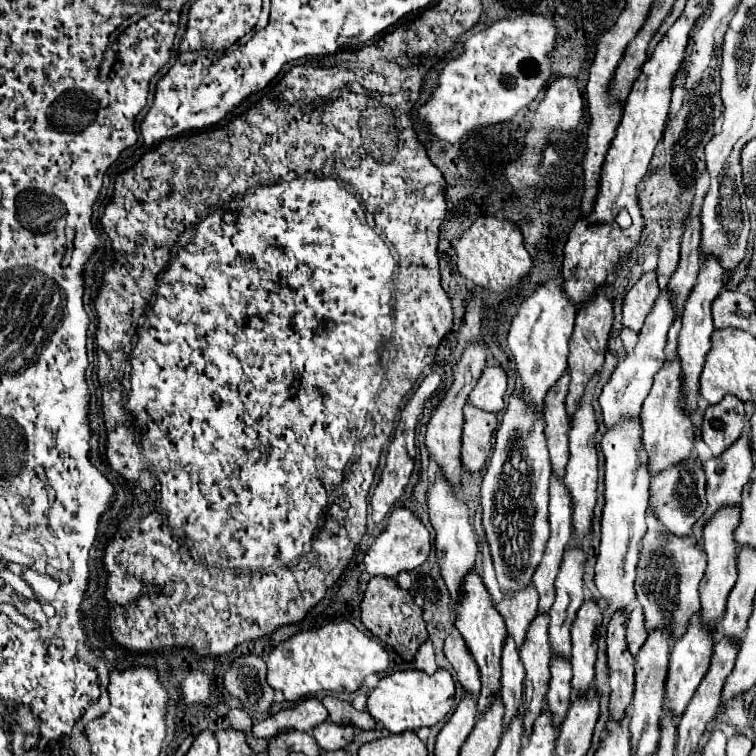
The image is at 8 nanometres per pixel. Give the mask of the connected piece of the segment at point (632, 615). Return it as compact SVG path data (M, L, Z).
M639 604L629 612L625 630L627 630L627 648L633 656L637 656L639 648L645 644L645 638L647 638L645 622L643 622L643 610Z

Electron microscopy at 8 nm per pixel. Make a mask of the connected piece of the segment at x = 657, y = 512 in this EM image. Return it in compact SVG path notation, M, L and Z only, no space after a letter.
M691 456L685 462L663 470L661 474L651 478L651 496L649 496L649 510L653 516L665 526L665 532L685 538L691 534L691 526L701 518L701 514L707 508L705 500L705 474L703 474L703 464L699 458Z

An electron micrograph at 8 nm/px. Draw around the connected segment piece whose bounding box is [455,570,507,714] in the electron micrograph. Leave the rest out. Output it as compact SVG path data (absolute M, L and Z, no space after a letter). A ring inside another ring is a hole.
M473 570L465 578L463 592L465 592L465 598L461 600L461 606L457 606L457 610L455 610L457 612L455 628L463 636L475 664L479 666L483 688L477 698L477 710L479 710L479 714L485 714L485 710L489 710L489 706L495 702L495 698L499 698L499 692L501 692L501 650L503 650L507 632L505 632L505 622L503 622L501 614L493 608L491 596L489 596L487 588L483 586L481 578L477 576L477 570Z

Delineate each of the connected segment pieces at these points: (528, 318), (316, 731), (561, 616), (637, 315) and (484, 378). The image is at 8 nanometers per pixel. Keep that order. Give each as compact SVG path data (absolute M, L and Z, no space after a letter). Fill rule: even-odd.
M561 278L541 284L535 294L531 294L513 318L507 342L517 362L517 374L521 378L521 400L533 408L543 410L545 394L555 386L561 374L567 370L569 338L573 334L575 312L571 302L561 290Z
M329 720L321 722L313 728L313 738L321 746L321 750L341 750L353 740L353 728L351 726L337 726Z
M569 546L561 570L557 574L555 582L555 602L549 610L549 644L553 650L553 656L569 658L571 650L571 624L575 620L575 614L579 606L585 602L583 596L583 568L581 562L585 558L585 548Z
M645 272L639 282L625 294L623 298L623 326L633 328L633 330L641 330L649 310L653 308L653 302L657 300L657 296L661 294L659 286L657 286L657 272Z
M501 366L485 368L475 390L469 394L473 406L485 412L501 412L505 408L503 396L507 392L507 374Z

